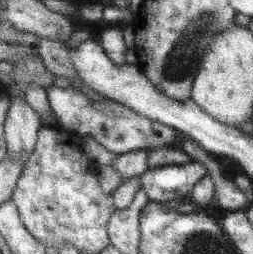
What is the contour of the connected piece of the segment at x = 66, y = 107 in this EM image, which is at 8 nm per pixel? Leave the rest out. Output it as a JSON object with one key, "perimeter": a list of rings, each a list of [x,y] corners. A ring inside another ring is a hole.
{"perimeter":[[[72,83],[70,87],[65,88],[48,86],[48,88],[44,88],[44,91],[48,97],[48,105],[57,117],[58,127],[75,134],[88,134],[93,140],[96,140],[98,145],[112,154],[166,146],[176,147],[183,140],[182,132],[170,126],[166,127],[160,122],[152,121],[134,109],[110,99],[98,101],[88,98],[86,94],[74,87],[74,84],[72,87]]]}

